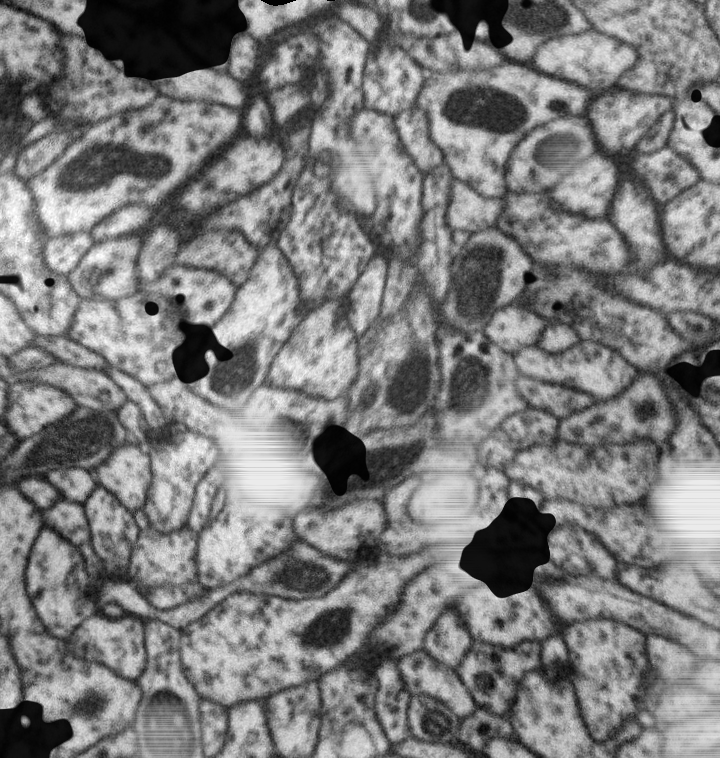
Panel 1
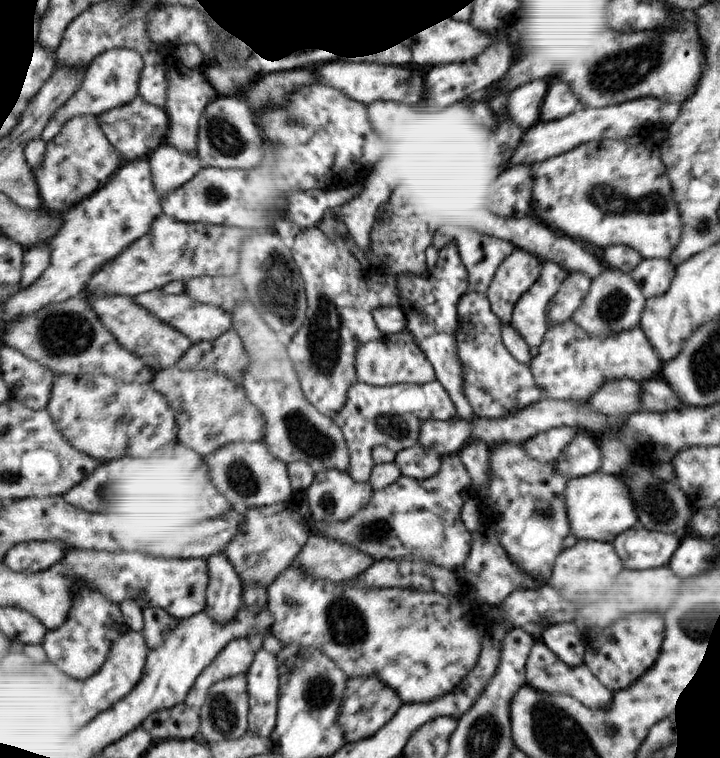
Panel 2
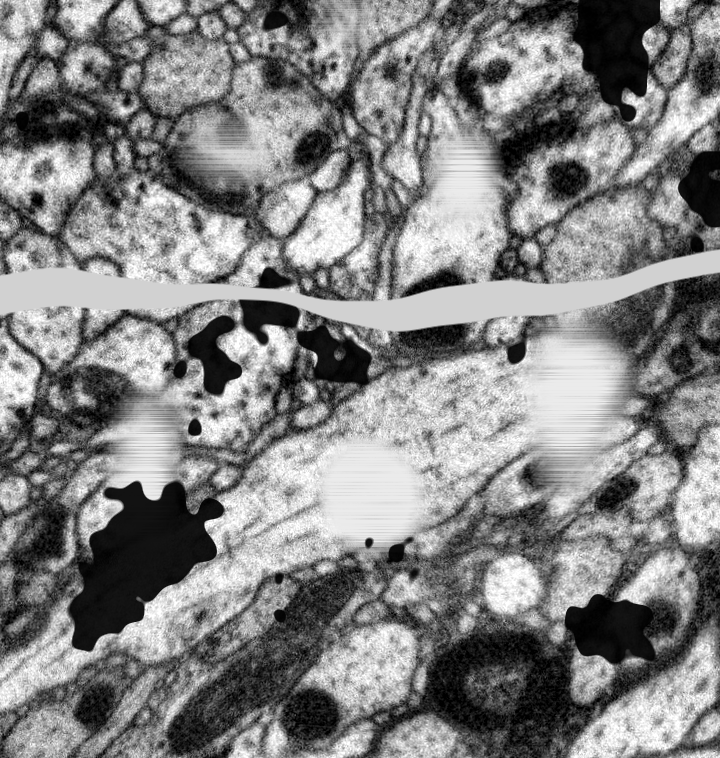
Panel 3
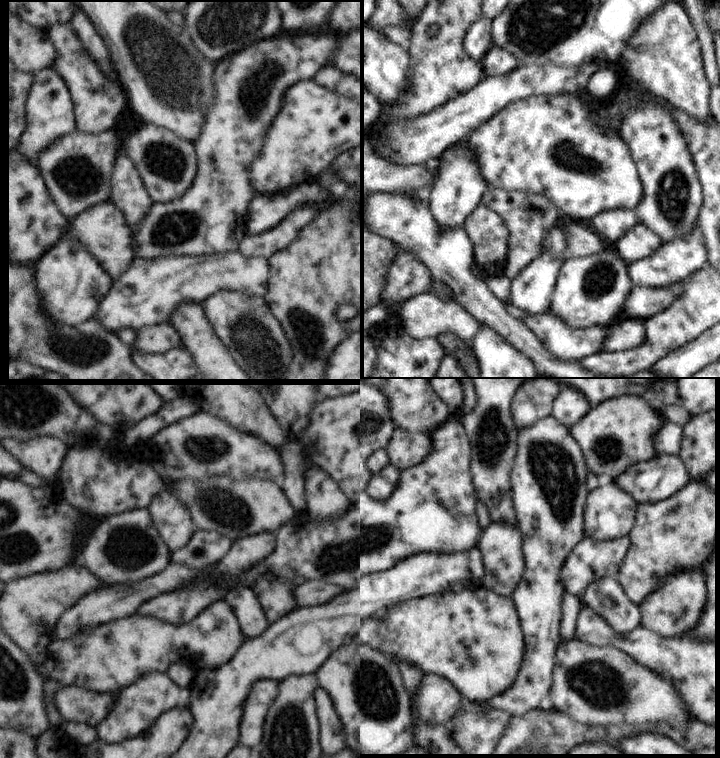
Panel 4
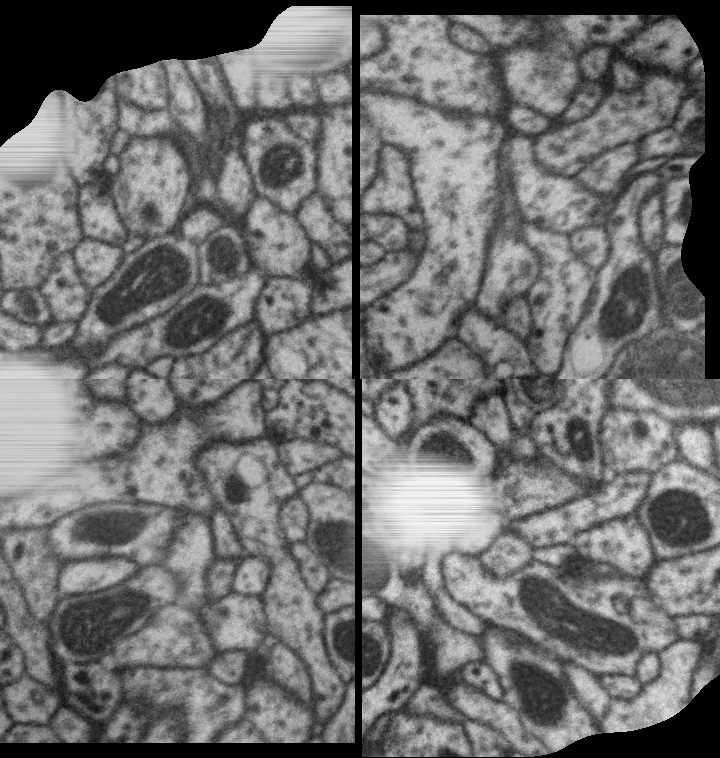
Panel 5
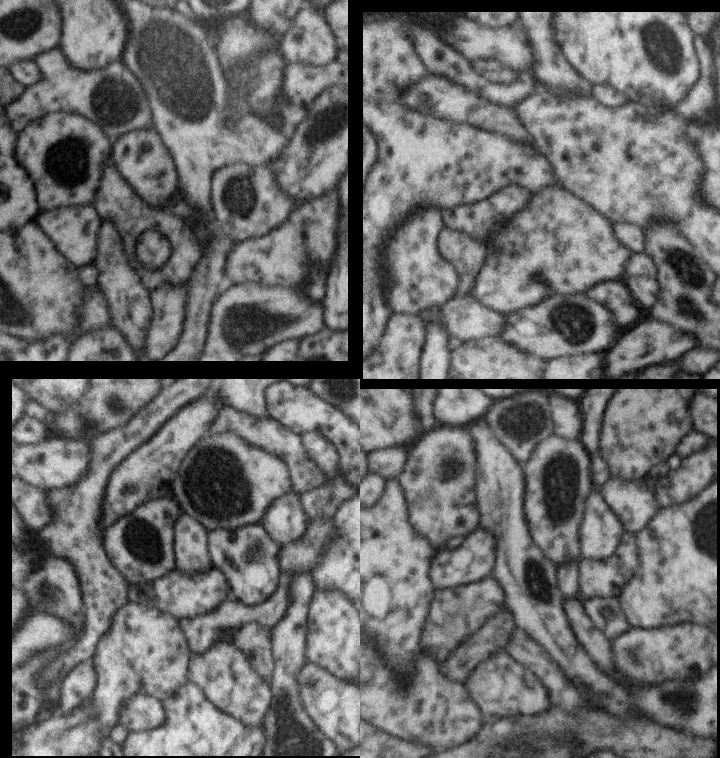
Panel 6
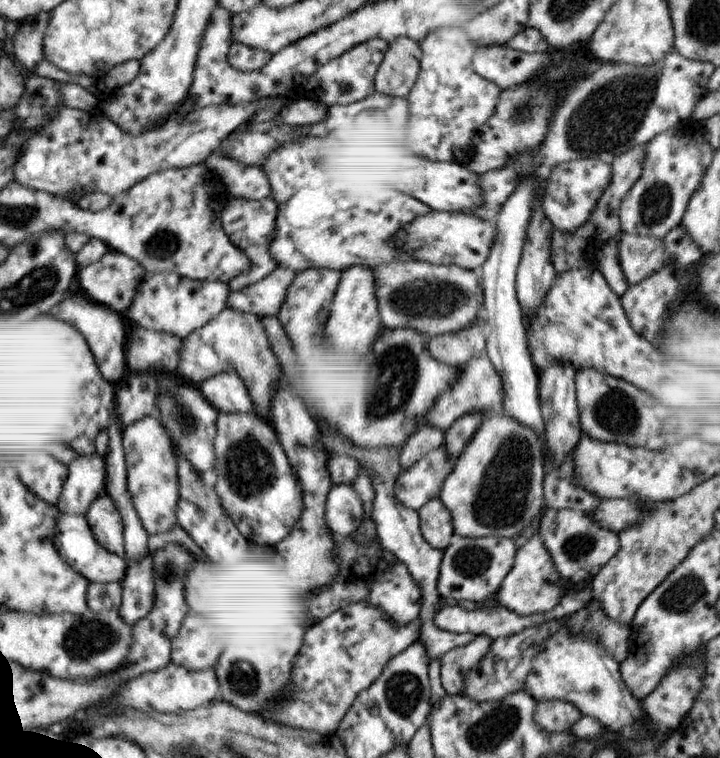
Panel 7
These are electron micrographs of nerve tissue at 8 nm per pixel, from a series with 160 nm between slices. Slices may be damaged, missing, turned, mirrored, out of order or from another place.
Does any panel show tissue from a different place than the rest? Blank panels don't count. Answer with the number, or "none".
3

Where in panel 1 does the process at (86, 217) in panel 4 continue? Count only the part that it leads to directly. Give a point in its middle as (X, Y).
(587, 192)

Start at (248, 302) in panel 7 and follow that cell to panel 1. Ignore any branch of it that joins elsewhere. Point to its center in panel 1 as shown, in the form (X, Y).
(158, 252)

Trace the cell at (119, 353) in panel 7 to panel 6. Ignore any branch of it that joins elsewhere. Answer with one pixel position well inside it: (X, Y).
(651, 343)

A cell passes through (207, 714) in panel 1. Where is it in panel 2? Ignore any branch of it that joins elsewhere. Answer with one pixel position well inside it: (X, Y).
(426, 746)

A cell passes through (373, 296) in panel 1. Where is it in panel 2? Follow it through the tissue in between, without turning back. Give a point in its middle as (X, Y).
(390, 320)

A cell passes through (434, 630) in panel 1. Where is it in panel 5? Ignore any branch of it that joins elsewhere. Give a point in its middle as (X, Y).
(252, 575)

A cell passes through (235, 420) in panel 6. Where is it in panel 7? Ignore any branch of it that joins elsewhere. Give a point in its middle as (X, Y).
(417, 487)

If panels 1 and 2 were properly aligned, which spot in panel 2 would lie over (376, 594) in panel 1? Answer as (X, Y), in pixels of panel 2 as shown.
(302, 585)

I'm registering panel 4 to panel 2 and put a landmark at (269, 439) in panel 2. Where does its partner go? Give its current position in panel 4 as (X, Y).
(259, 477)

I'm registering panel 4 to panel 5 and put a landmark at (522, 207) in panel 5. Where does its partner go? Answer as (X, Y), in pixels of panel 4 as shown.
(419, 111)

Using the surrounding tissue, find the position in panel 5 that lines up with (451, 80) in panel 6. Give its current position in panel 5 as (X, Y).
(538, 161)

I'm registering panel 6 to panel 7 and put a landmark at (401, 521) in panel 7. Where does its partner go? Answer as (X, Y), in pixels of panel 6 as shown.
(325, 499)

